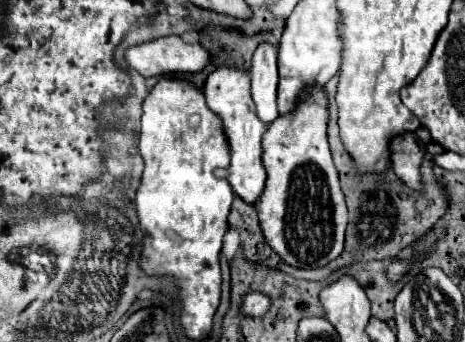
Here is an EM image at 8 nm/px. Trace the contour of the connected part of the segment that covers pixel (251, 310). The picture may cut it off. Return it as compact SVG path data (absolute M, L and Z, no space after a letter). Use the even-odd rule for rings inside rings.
M251 290L243 296L239 312L247 318L259 318L267 314L269 308L271 308L271 298L267 298L267 294L259 294L259 290Z

